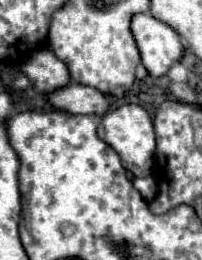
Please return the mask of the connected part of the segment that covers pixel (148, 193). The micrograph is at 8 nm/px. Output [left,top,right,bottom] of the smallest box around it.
[133,178,157,202]

